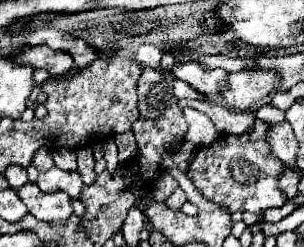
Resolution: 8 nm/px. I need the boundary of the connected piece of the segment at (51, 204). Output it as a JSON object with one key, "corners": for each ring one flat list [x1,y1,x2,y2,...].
{"corners":[[27,181,17,191,17,195,27,205,31,215,35,215,39,221,45,221,49,225,65,225,73,215,71,197,65,191,45,193,37,187,37,183]]}

